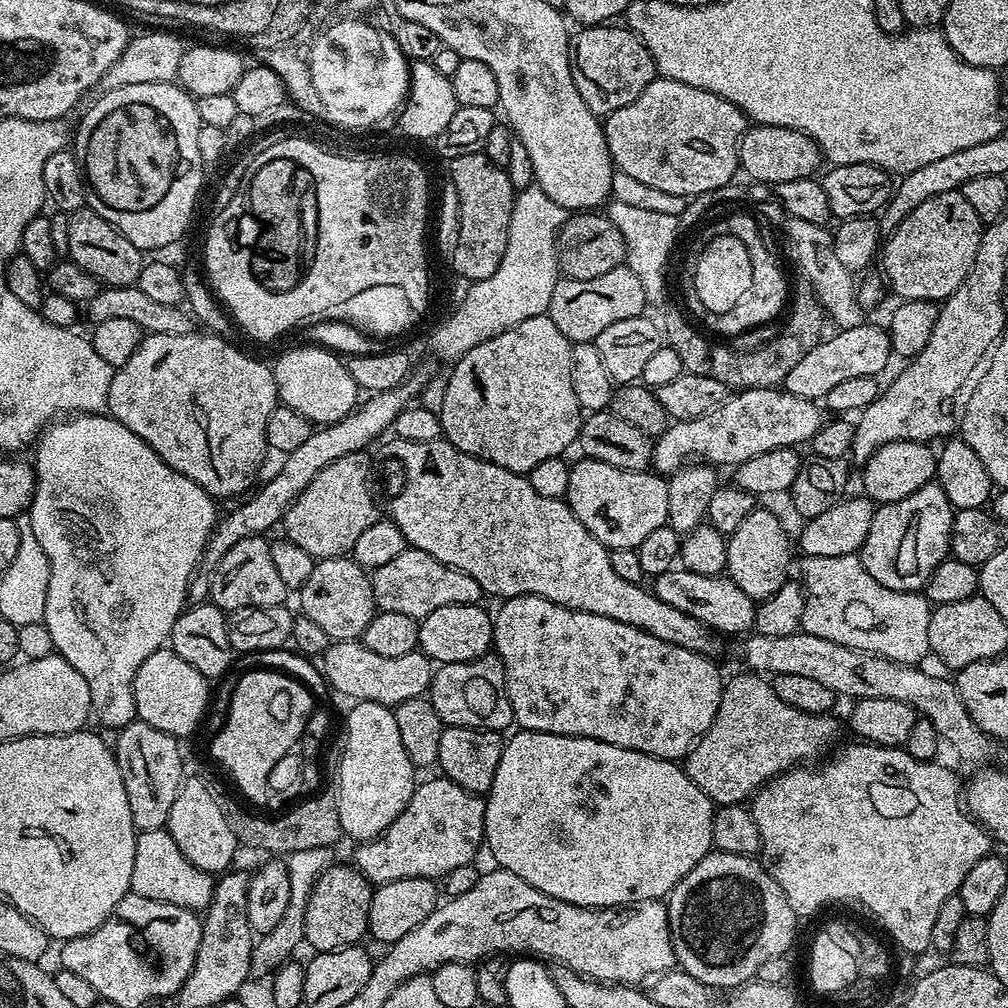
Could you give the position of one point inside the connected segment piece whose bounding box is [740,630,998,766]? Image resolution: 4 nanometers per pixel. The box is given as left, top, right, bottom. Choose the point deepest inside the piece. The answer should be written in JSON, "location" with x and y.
{"location":[846,671]}

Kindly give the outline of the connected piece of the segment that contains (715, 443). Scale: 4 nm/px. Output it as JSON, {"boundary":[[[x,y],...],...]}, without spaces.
{"boundary":[[[783,387],[745,388],[729,395],[723,404],[702,418],[669,423],[668,429],[655,437],[652,468],[667,478],[692,461],[739,466],[750,458],[758,458],[758,454],[766,454],[766,450],[807,445],[814,434],[818,434],[825,419],[817,401],[798,398]]]}

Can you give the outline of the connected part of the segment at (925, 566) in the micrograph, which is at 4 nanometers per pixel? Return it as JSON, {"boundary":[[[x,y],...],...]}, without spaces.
{"boundary":[[[936,482],[914,490],[910,498],[879,505],[870,524],[870,534],[866,534],[866,542],[858,553],[862,566],[866,566],[874,582],[882,582],[882,586],[890,590],[920,592],[927,589],[934,570],[949,559],[953,515],[952,503]]]}

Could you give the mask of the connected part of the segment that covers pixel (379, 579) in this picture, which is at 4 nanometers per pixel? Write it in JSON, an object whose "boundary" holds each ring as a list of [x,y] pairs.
{"boundary":[[[405,546],[398,558],[378,566],[371,573],[374,602],[381,612],[410,614],[416,620],[423,620],[426,614],[438,610],[438,606],[458,606],[459,604],[480,604],[482,593],[480,584],[457,568],[438,562],[426,550]]]}

